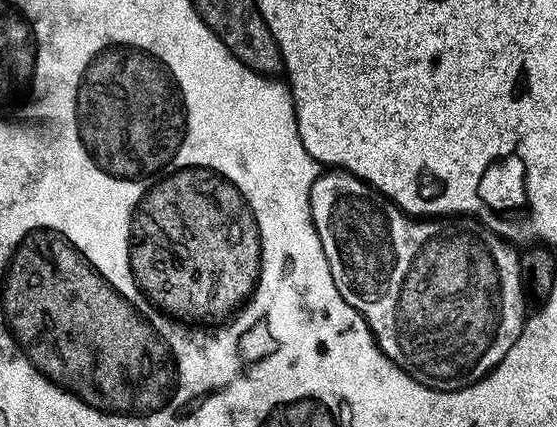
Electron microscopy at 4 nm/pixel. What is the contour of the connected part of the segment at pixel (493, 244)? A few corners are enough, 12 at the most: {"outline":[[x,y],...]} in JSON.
{"outline":[[346,170],[311,215],[337,292],[430,390],[527,325],[521,254]]}

